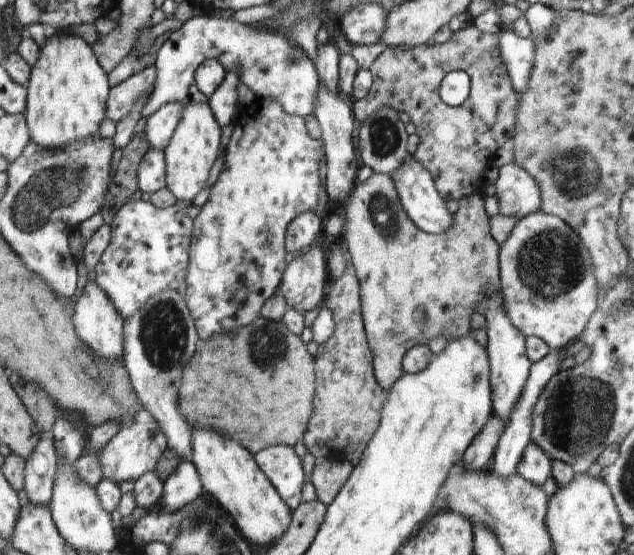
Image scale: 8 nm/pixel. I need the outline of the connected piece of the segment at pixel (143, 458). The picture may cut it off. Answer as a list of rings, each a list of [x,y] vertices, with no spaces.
[[[143,409],[136,415],[133,423],[119,428],[119,431],[110,439],[110,442],[96,456],[102,471],[102,477],[120,485],[123,481],[137,481],[142,475],[153,472],[159,458],[167,448],[165,435],[163,435],[156,419],[147,410]]]

